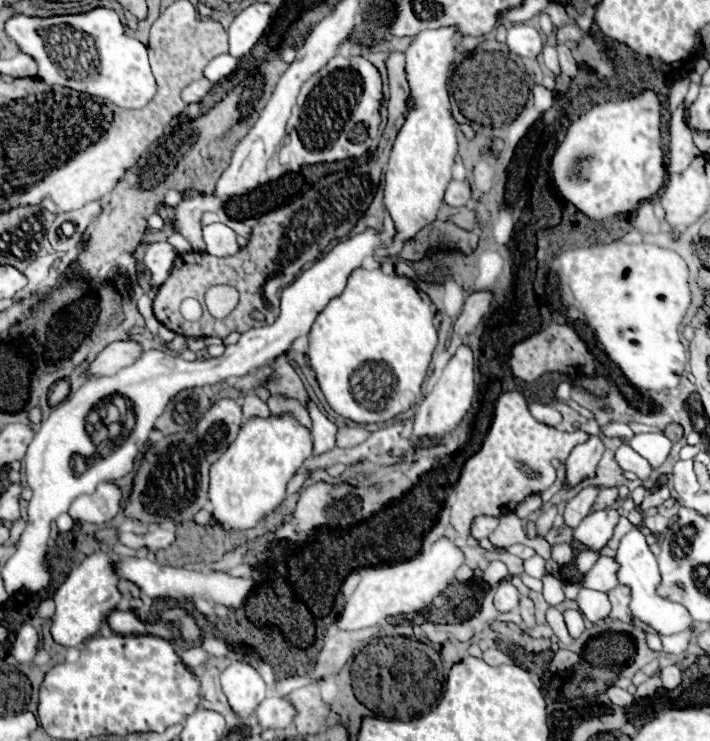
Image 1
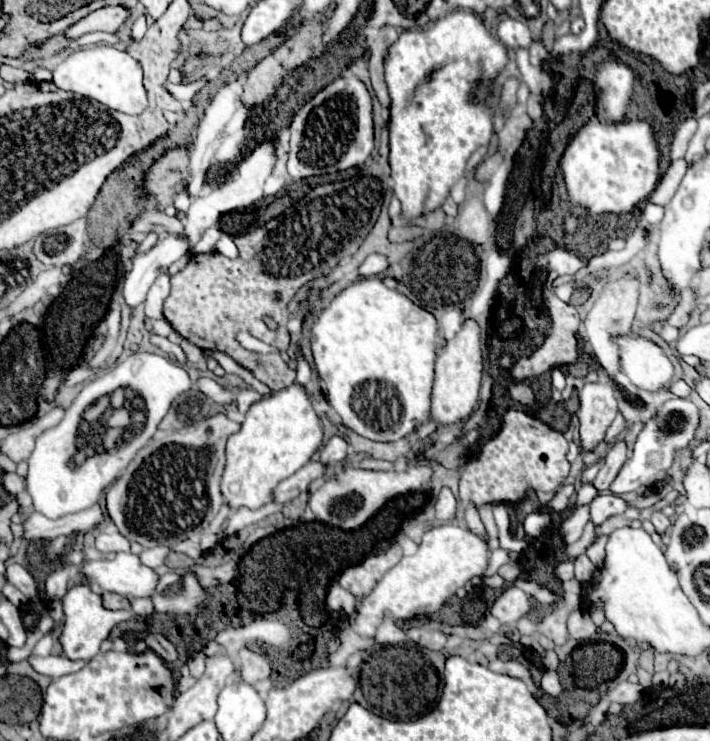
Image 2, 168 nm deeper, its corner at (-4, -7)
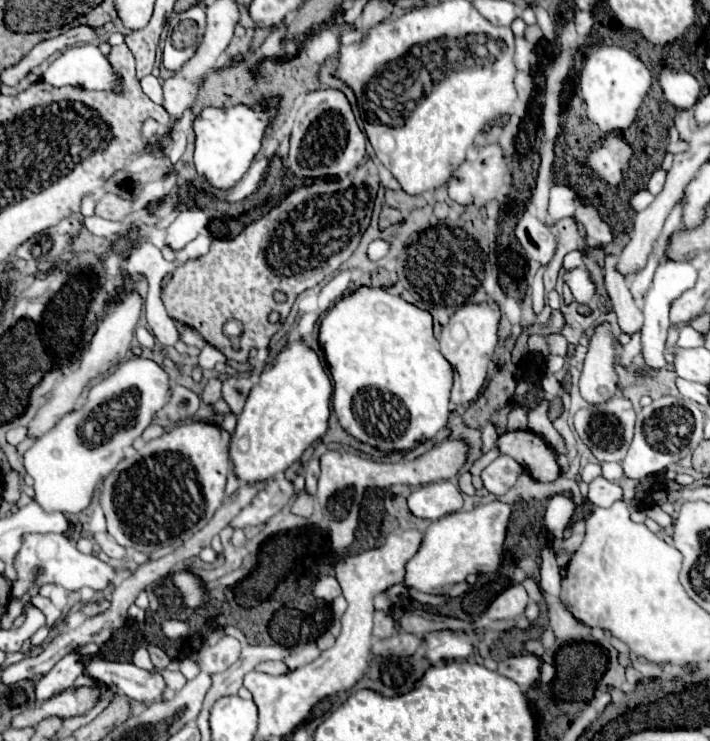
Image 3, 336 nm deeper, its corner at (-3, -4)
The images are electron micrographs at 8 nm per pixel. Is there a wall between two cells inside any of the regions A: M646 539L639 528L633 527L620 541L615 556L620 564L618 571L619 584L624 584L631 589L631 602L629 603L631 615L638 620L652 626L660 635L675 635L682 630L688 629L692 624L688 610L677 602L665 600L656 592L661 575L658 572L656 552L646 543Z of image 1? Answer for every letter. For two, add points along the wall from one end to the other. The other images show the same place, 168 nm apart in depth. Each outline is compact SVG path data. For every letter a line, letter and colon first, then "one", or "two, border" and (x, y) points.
A: one

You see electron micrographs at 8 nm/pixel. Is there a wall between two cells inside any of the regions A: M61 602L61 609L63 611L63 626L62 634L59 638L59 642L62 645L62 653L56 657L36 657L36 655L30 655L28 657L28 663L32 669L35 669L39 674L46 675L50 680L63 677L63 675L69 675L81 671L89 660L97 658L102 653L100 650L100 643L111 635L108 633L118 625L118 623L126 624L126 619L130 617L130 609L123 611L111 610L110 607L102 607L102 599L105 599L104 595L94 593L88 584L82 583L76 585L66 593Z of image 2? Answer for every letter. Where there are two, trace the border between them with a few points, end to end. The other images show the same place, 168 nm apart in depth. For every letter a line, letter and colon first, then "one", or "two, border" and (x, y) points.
A: two, border (60, 654), (71, 660), (82, 659), (88, 661)

